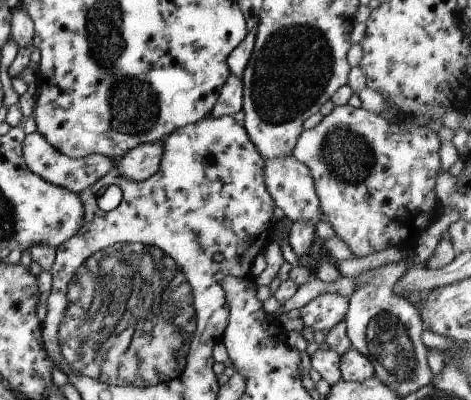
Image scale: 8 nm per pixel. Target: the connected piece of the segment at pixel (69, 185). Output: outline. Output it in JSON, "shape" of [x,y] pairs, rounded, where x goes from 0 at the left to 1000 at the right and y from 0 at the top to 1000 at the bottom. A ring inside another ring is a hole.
{"shape":[[[76,328],[51,340],[47,365],[42,365],[42,385],[47,385],[51,410],[55,410],[59,425],[85,440],[85,445],[93,448],[93,455],[138,470],[157,485],[183,475],[187,465],[195,465],[208,445],[217,445],[217,440],[221,440],[225,430],[234,430],[240,418],[240,400],[214,385],[187,385],[187,390],[178,390],[178,395],[140,390],[123,380],[113,365],[106,365]]]}

